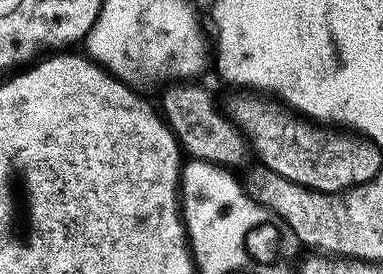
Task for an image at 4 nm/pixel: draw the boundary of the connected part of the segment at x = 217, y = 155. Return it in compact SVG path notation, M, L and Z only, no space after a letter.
M177 85L161 97L160 112L169 130L176 137L178 145L192 160L206 161L220 165L230 171L237 171L240 165L248 166L251 161L251 146L245 134L233 124L224 112L217 110L213 97L201 85Z

